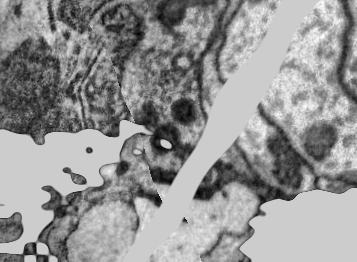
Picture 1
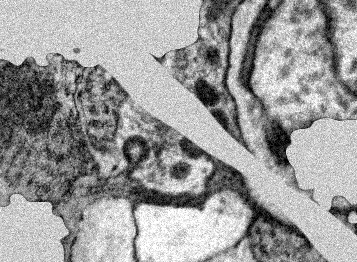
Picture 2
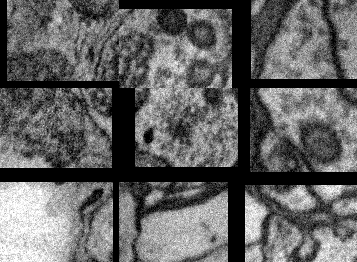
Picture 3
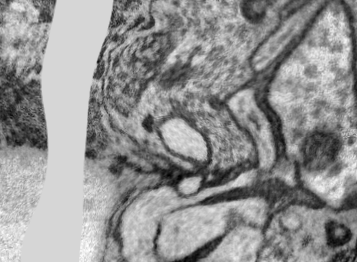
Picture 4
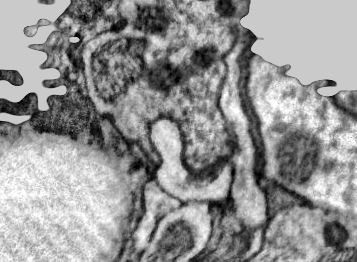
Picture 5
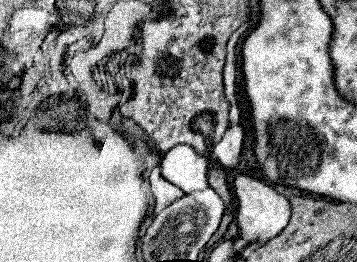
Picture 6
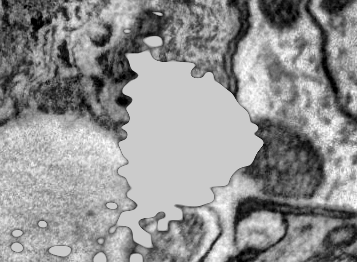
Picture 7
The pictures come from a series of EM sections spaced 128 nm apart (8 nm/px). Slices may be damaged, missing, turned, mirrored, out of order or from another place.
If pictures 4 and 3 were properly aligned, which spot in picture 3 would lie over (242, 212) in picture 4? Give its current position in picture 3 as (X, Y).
(217, 217)

